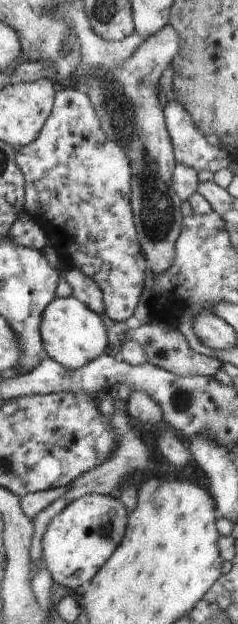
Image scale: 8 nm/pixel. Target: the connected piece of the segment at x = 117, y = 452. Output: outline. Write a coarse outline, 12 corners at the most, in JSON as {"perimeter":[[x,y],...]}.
{"perimeter":[[115,391],[109,459],[79,475],[32,519],[31,576],[44,565],[49,521],[88,494],[110,496],[125,477],[148,471],[152,451]]}

